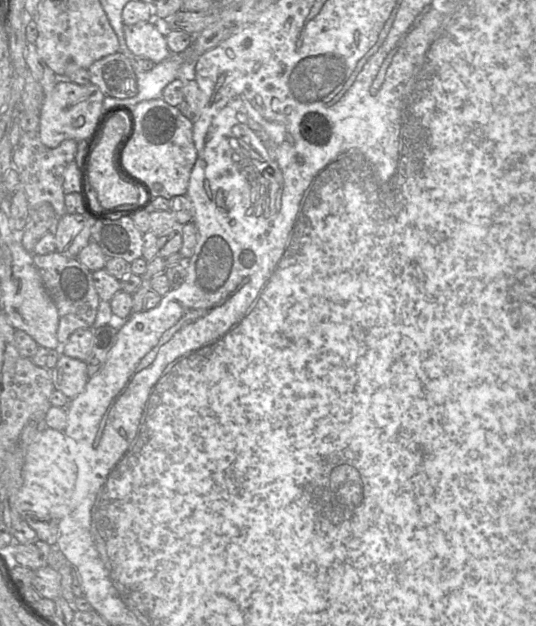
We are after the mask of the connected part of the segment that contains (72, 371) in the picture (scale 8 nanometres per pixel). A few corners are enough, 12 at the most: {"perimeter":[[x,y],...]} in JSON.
{"perimeter":[[61,354],[55,390],[73,399],[89,381],[87,364]]}

